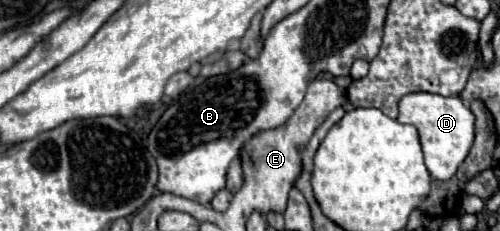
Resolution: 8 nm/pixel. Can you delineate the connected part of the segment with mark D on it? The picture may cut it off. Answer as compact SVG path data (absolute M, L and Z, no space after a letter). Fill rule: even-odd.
M412 92L400 100L396 120L402 124L416 126L422 144L424 164L432 178L450 180L468 156L468 150L474 140L474 116L470 108L458 96L444 98L430 92Z

